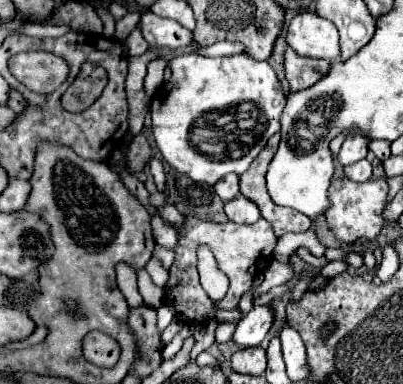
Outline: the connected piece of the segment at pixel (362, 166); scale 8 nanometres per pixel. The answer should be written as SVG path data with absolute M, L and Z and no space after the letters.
M367 159L363 161L357 161L349 167L345 167L345 175L351 179L351 181L357 181L357 183L363 183L363 181L369 181L373 177L373 167Z

